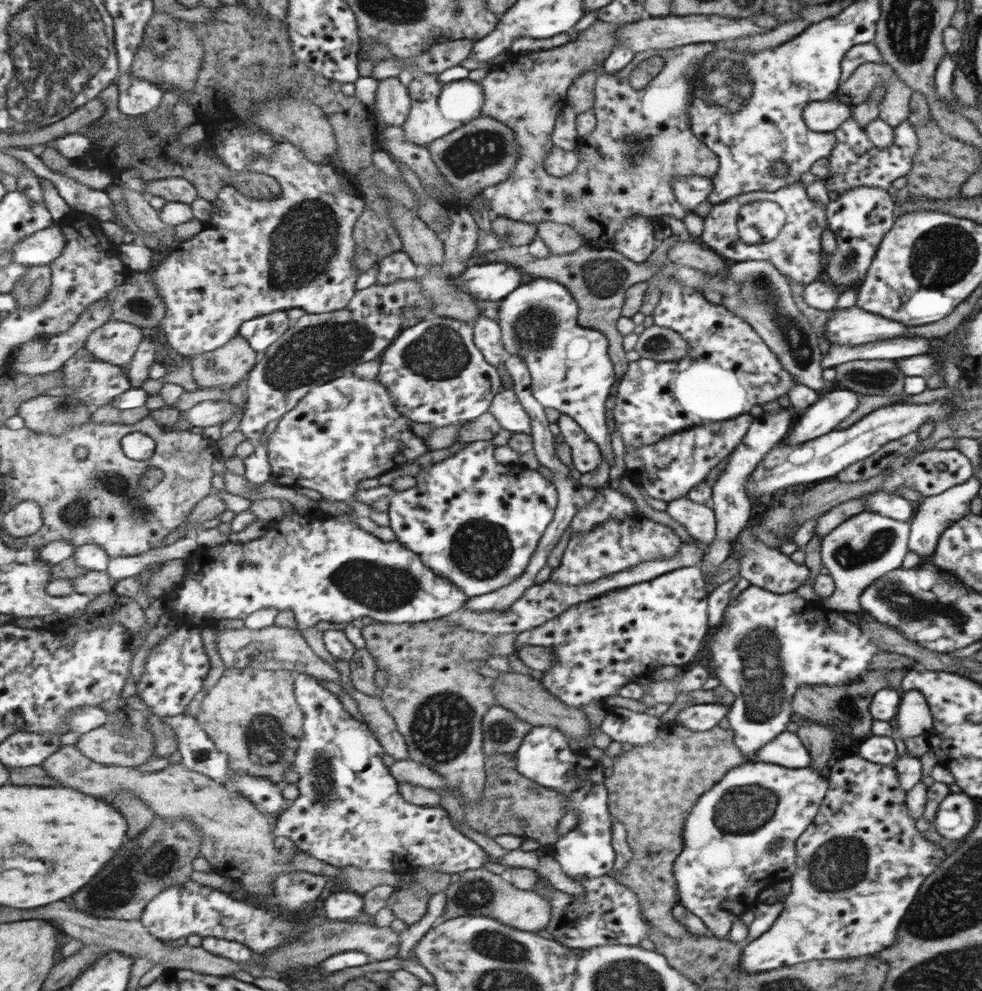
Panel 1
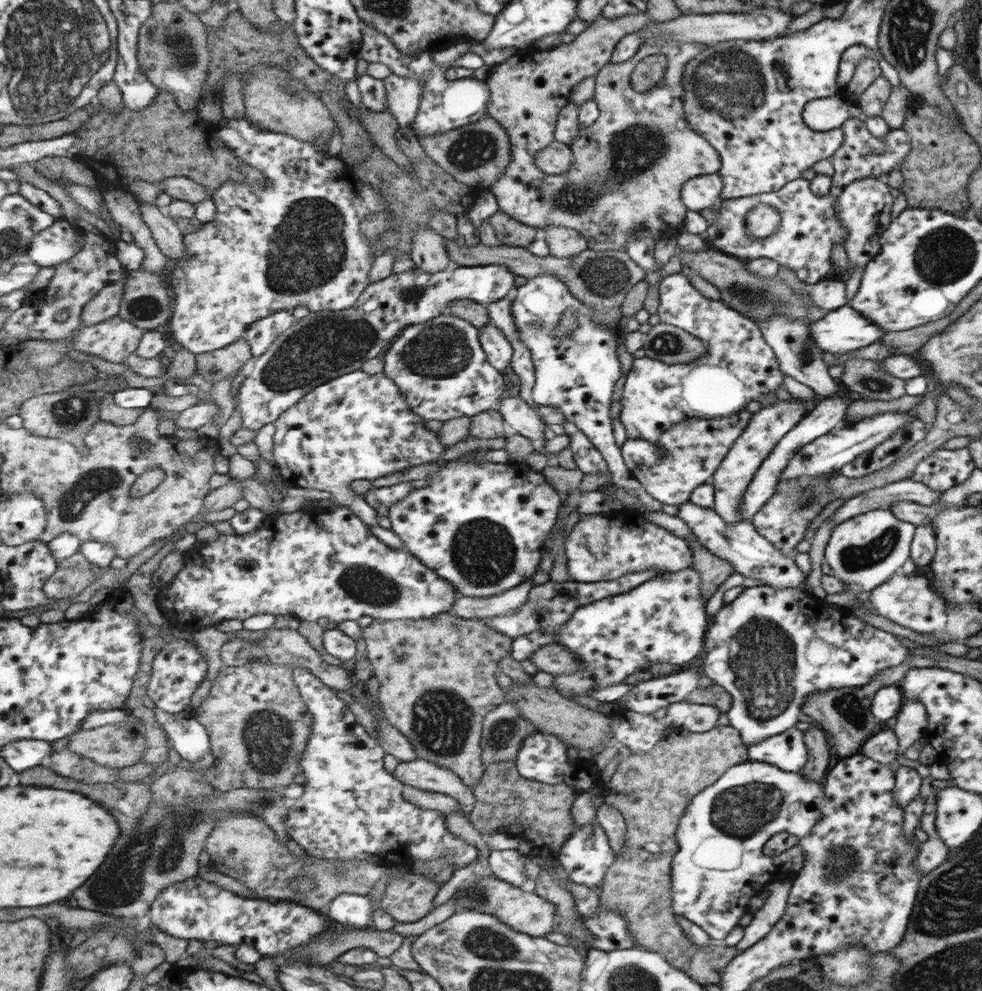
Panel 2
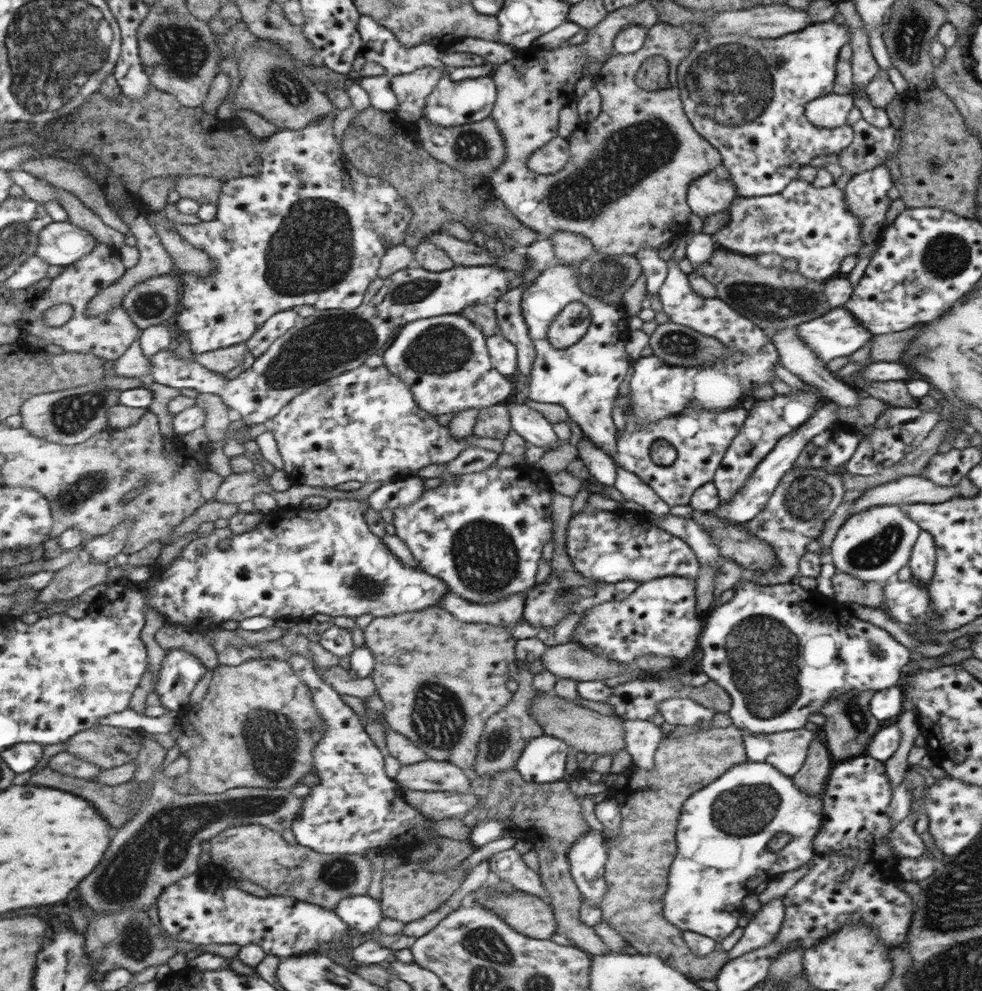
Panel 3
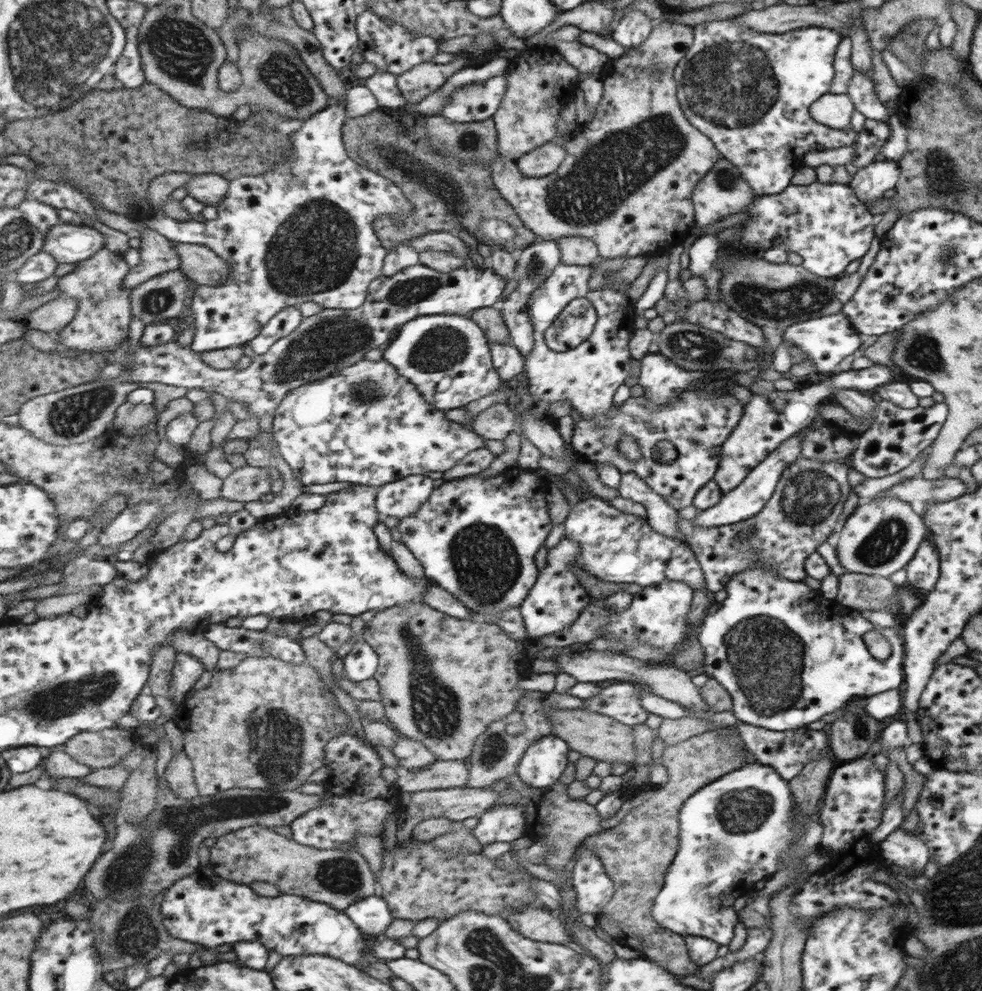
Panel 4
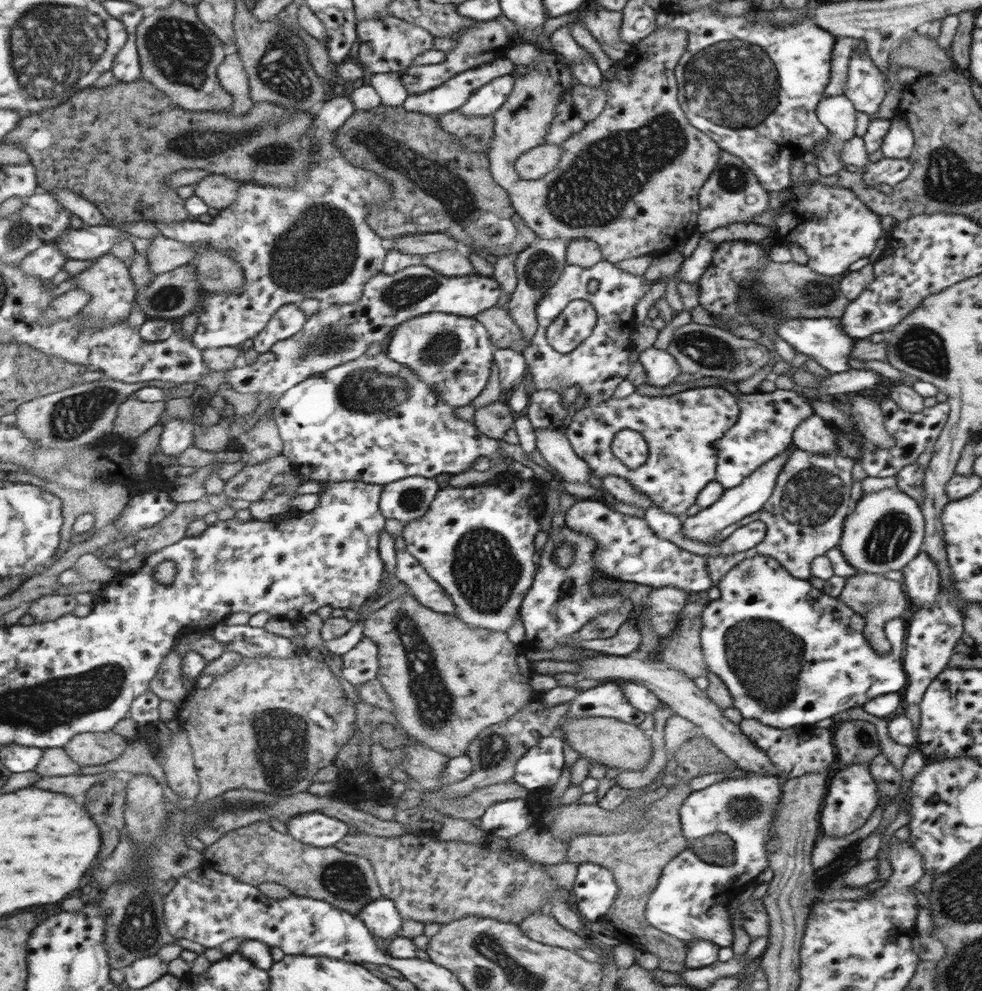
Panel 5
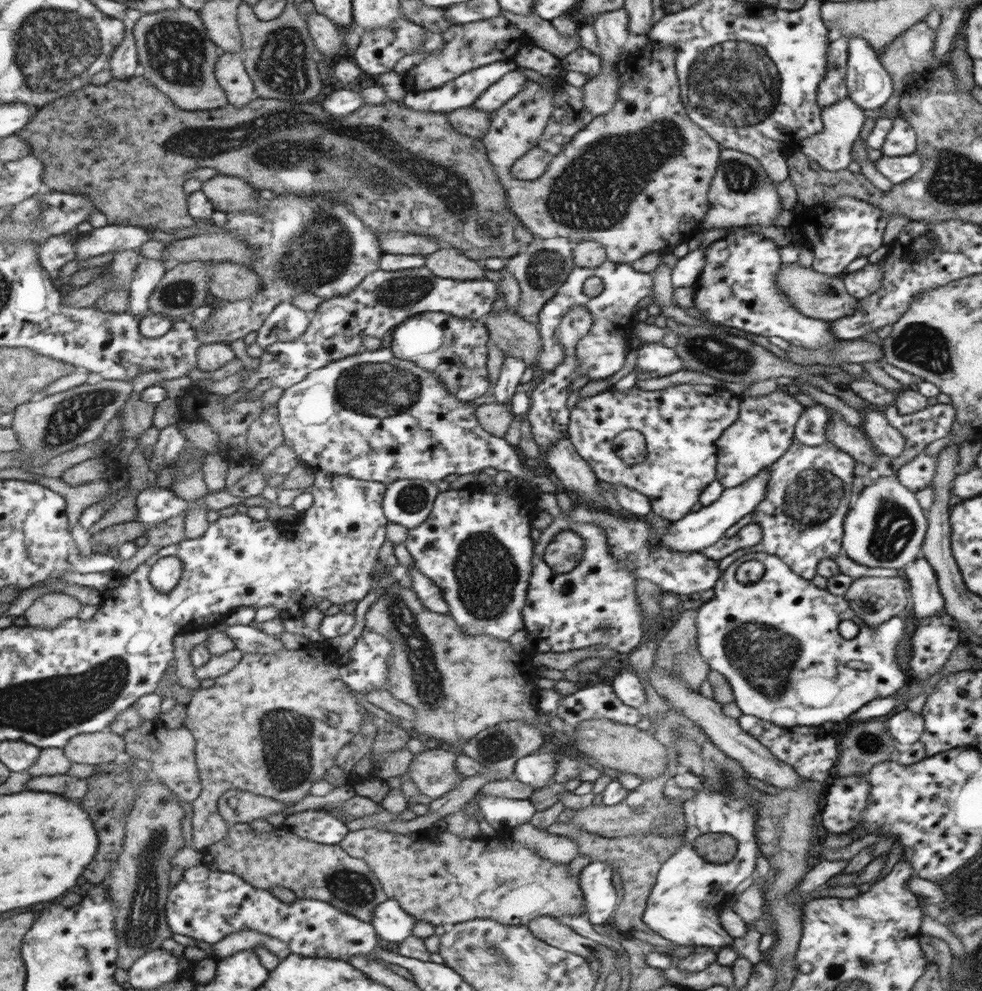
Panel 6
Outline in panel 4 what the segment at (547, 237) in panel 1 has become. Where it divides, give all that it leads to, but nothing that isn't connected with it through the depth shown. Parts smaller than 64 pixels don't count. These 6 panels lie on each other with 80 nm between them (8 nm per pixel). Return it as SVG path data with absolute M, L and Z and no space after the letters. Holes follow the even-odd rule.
M565 236L555 240L560 262L564 265L589 266L596 260L598 252L591 239L582 236Z

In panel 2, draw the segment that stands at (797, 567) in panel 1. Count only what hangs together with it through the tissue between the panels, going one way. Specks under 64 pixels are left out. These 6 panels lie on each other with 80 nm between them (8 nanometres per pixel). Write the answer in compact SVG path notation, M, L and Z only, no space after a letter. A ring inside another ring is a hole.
M688 500L677 505L674 515L690 528L694 538L713 555L715 562L723 560L731 563L737 574L762 580L763 585L773 588L795 588L804 582L805 574L797 568L794 559L783 556L779 549L767 542L755 530L750 519L725 524L712 508L701 508Z

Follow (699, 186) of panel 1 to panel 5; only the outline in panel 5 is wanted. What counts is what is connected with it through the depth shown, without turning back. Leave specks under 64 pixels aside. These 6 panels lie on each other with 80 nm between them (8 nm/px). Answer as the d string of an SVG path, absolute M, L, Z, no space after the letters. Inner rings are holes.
M720 152L719 163L700 191L700 214L697 216L695 231L705 234L717 227L732 223L747 223L755 215L770 210L770 194L753 172L749 171L741 159L732 153Z

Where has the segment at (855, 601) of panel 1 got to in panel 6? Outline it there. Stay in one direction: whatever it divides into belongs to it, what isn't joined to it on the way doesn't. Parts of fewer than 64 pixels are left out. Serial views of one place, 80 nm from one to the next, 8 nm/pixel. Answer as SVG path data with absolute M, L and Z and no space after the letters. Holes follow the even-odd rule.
M896 475L879 476L866 482L855 496L853 506L844 520L842 552L858 565L901 570L907 562L915 561L925 532L925 516L919 512L915 493L905 488Z

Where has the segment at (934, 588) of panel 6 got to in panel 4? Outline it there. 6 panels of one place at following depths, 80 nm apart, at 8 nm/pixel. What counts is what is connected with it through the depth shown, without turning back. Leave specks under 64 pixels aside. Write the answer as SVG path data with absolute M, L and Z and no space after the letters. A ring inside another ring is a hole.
M925 537L917 547L911 562L903 569L906 572L906 585L923 600L933 588L940 574L939 554L935 552L930 540Z

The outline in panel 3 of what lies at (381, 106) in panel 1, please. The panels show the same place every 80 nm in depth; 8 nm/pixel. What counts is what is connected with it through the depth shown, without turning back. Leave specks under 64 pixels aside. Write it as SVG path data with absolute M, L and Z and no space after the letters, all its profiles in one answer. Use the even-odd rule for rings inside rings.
M422 66L407 74L390 76L389 88L395 95L396 117L406 122L415 122L422 116L427 96L435 90L440 76L447 73L447 67Z

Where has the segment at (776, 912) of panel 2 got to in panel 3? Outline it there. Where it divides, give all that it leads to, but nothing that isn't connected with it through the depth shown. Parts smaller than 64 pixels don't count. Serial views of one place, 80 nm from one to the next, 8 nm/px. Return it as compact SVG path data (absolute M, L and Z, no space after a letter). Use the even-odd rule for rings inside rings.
M782 897L762 904L755 916L743 927L743 933L730 951L727 951L726 962L737 958L754 948L766 945L779 930L785 912Z

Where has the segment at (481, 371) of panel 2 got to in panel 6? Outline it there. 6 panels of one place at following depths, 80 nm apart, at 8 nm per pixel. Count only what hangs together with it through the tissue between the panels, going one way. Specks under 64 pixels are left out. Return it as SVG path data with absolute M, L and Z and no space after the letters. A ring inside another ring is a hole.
M423 312L393 329L386 344L393 356L434 372L438 380L447 385L448 392L459 400L470 402L481 396L489 386L488 341L487 329L480 320L461 319L444 312Z

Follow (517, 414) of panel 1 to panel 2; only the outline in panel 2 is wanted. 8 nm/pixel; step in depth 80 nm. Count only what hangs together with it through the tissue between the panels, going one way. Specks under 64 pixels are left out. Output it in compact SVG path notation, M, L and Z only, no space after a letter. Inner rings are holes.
M518 396L503 397L496 410L508 432L523 436L535 445L547 440L545 423L536 415L535 409Z

